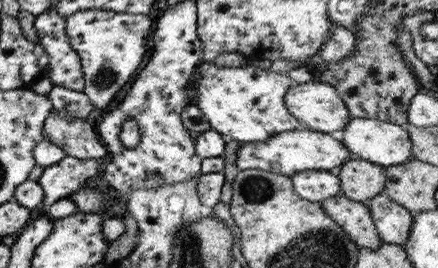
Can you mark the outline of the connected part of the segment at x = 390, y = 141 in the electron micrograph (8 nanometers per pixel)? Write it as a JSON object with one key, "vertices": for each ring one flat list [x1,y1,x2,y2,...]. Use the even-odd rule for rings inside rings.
{"vertices":[[352,117,350,123,347,124,347,127,341,131,338,137,346,144,347,149,350,149,354,157,374,162,375,165,384,168,406,164,407,161,411,160,411,157,414,157,410,132,405,126,392,124,391,122]]}

